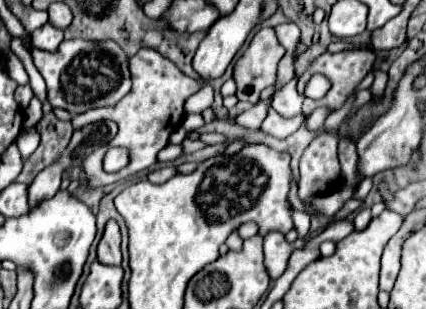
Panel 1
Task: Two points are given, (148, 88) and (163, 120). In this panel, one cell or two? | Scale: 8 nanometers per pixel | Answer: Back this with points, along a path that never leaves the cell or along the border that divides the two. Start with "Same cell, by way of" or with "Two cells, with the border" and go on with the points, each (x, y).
Same cell, by way of (161, 99)

